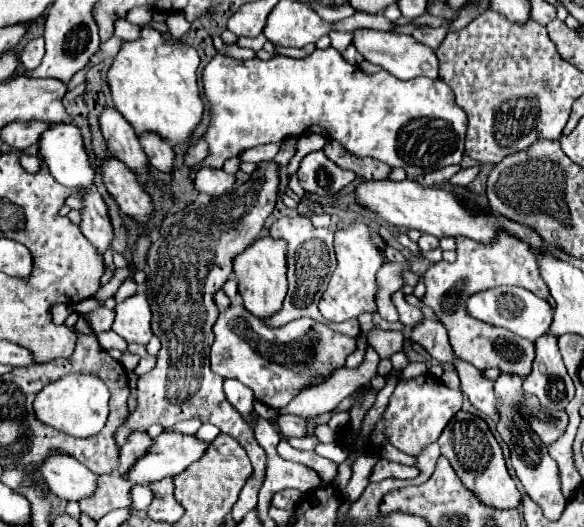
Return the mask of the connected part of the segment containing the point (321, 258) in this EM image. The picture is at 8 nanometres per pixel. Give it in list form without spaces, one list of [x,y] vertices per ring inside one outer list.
[[[294,216],[294,218],[280,218],[270,226],[270,236],[282,236],[288,244],[286,248],[286,264],[288,264],[288,294],[284,299],[284,308],[278,312],[278,316],[264,320],[270,326],[282,326],[290,320],[309,317],[318,322],[329,324],[318,310],[318,300],[322,292],[326,290],[326,282],[330,280],[334,268],[336,268],[336,256],[334,256],[334,230],[332,228],[314,228],[312,222],[306,216]]]

